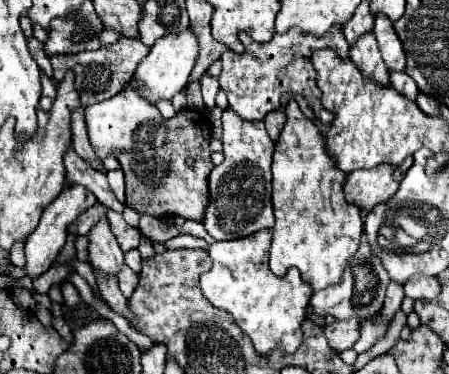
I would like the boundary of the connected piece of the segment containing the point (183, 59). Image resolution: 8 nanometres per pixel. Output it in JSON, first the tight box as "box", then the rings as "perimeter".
{"box":[134,30,198,106],"perimeter":[[[186,30],[182,34],[166,34],[166,36],[162,36],[150,48],[148,56],[136,68],[136,74],[134,74],[134,80],[138,82],[136,92],[154,106],[160,100],[170,100],[174,94],[184,90],[184,86],[188,84],[188,76],[192,72],[196,56],[198,56],[198,40],[194,38],[194,34],[190,34],[190,30]]]}

